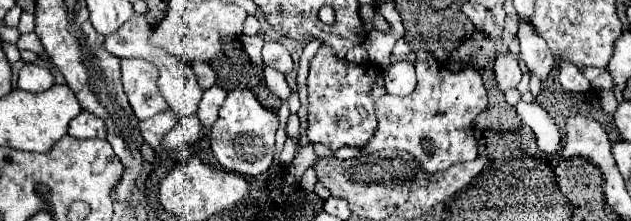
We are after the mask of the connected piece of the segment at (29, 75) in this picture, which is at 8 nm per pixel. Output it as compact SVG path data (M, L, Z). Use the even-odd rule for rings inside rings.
M27 63L21 71L19 71L19 81L17 81L17 87L23 89L23 91L31 91L31 93L41 93L41 91L47 91L53 87L53 75L39 67L39 65L33 65L33 63Z

